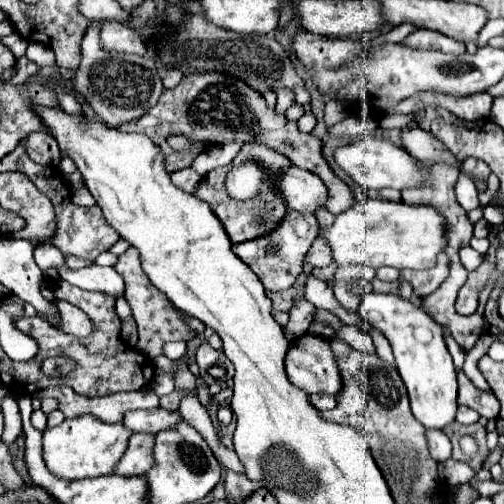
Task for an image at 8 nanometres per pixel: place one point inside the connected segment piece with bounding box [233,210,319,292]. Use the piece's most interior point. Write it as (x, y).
(277, 258)

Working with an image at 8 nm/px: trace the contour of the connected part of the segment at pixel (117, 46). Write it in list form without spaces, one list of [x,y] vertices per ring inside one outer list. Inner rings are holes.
[[[117,22],[103,26],[101,42],[103,42],[103,48],[109,48],[109,50],[131,52],[131,54],[145,54],[147,52],[147,46],[141,42],[141,38],[129,26],[123,26]]]

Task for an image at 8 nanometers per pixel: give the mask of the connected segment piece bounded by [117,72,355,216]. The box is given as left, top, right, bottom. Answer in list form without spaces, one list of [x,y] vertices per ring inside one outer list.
[[[197,72],[197,76],[185,76],[175,88],[165,90],[159,98],[159,102],[141,118],[119,124],[119,132],[139,132],[149,136],[163,152],[165,156],[165,168],[169,172],[187,168],[195,154],[189,152],[173,152],[167,146],[167,136],[171,134],[185,134],[191,140],[209,142],[209,144],[227,144],[233,140],[253,142],[261,140],[263,144],[269,144],[273,150],[285,154],[291,164],[305,168],[313,174],[317,174],[325,186],[327,186],[327,210],[331,214],[341,214],[347,208],[353,206],[355,194],[353,190],[331,170],[329,162],[323,156],[323,144],[313,134],[303,134],[297,130],[295,122],[287,122],[285,116],[277,116],[273,110],[267,108],[261,94],[253,92],[247,84],[241,80],[233,80],[231,76],[217,76],[217,72]]]

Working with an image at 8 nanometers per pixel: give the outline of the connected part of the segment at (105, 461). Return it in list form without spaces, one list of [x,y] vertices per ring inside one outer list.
[[[79,416],[63,420],[55,428],[43,430],[43,462],[47,470],[63,480],[83,480],[93,476],[105,476],[113,470],[131,432],[121,424],[105,424],[93,416]]]

